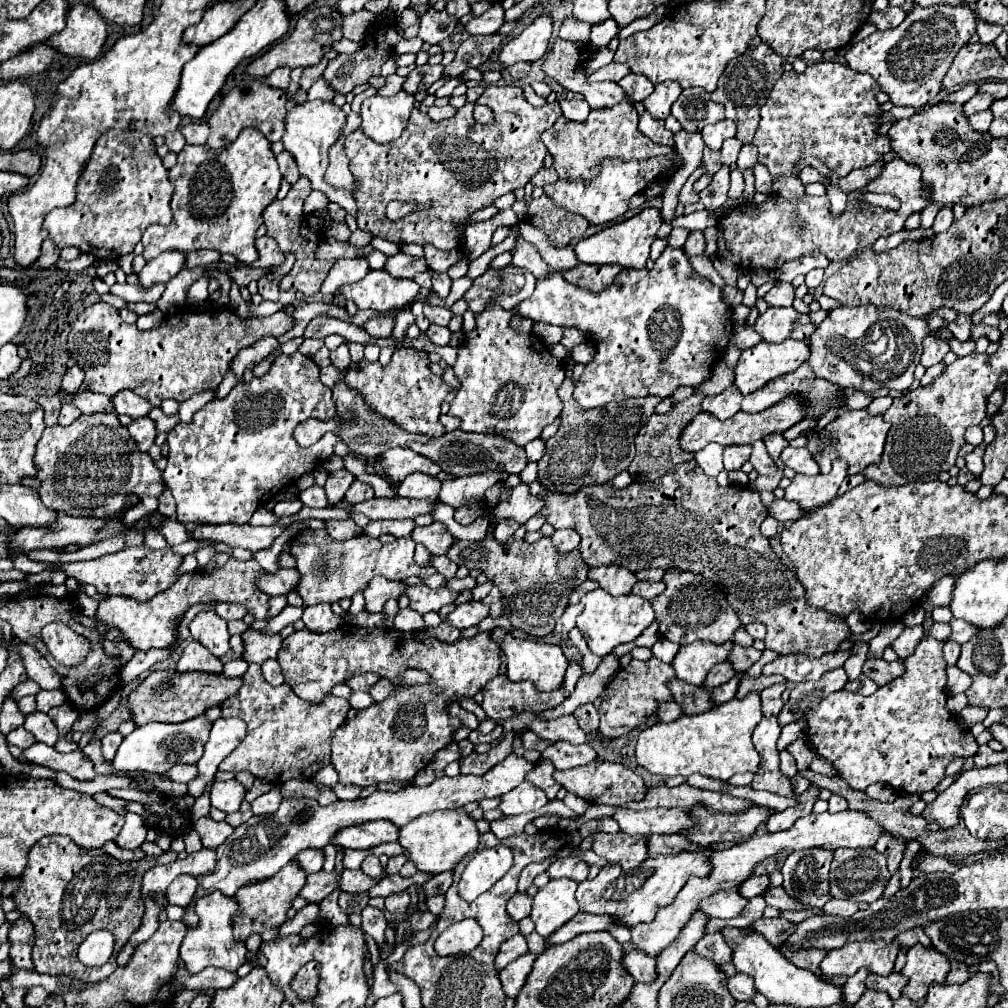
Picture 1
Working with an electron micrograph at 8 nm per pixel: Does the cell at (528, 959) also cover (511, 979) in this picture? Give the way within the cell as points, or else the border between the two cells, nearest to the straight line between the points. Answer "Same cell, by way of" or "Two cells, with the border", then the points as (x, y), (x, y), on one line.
Same cell, by way of (518, 970)

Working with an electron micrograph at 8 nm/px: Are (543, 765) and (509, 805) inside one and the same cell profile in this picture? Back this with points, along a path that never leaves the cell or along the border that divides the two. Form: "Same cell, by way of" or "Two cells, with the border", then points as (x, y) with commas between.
Two cells, with the border (525, 781), (531, 782), (537, 789), (540, 789), (542, 792), (544, 792), (544, 794), (546, 794), (547, 801)

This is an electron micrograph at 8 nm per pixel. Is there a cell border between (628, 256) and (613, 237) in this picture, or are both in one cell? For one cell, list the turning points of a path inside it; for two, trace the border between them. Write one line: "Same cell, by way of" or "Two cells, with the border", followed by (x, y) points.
Same cell, by way of (622, 241)

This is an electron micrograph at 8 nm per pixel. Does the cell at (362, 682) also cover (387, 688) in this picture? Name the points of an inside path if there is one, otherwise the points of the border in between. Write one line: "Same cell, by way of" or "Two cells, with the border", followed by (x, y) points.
Two cells, with the border (368, 692), (368, 690), (371, 689), (371, 687), (378, 680), (380, 680), (380, 678)

